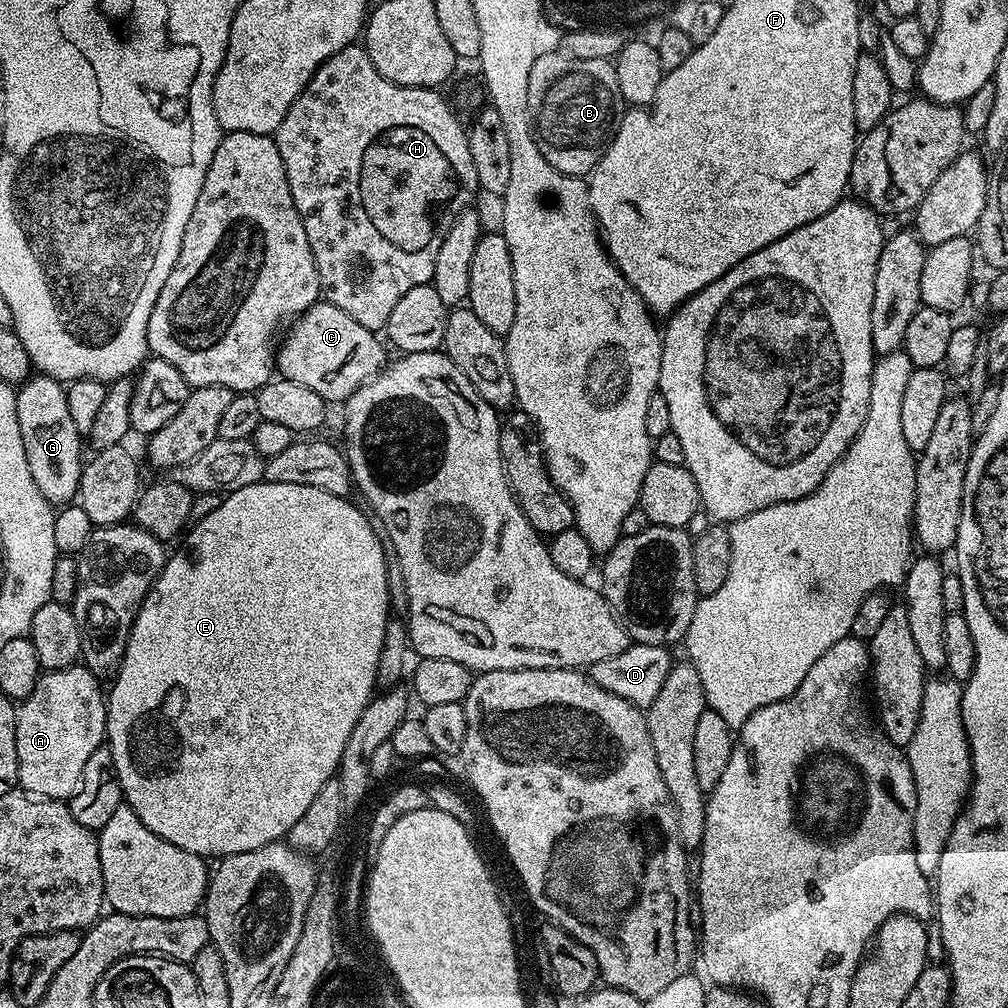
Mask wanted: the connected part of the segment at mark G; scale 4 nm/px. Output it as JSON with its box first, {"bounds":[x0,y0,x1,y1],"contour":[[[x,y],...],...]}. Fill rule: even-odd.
{"bounds":[16,374,82,506],"contour":[[[43,374],[29,375],[28,379],[19,385],[16,393],[16,413],[18,414],[18,430],[22,430],[22,446],[26,446],[26,462],[30,462],[30,474],[38,490],[53,506],[64,506],[75,501],[76,491],[80,488],[80,440],[82,433],[74,426],[70,419],[70,406],[66,406],[66,388],[61,381]]]}

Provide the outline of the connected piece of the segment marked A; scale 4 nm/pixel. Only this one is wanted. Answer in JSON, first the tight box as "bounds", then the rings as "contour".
{"bounds":[16,662,108,801],"contour":[[[77,662],[69,668],[45,671],[34,686],[34,690],[16,709],[16,741],[18,742],[18,784],[23,791],[46,800],[67,801],[80,786],[82,770],[94,750],[106,740],[108,731],[108,706],[101,677],[96,676],[83,663]]]}

